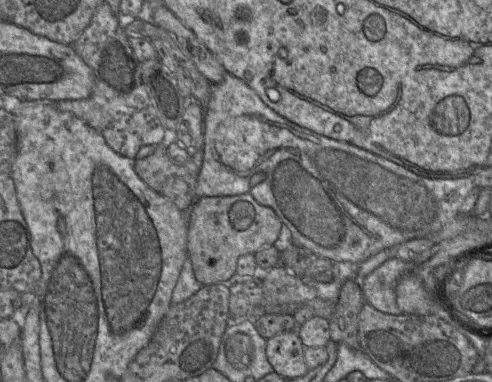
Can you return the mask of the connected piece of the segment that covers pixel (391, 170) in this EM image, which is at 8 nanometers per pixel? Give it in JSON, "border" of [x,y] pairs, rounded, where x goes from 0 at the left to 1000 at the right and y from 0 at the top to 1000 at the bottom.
{"border":[[[461,194],[455,209],[433,220],[427,262],[413,296],[413,424],[396,492],[398,521],[409,516],[472,513],[508,508],[526,534],[553,545],[573,584],[589,602],[600,639],[608,639],[644,670],[685,683],[677,696],[677,733],[673,738],[642,738],[644,777],[685,791],[695,746],[705,733],[724,733],[728,691],[776,654],[797,654],[829,628],[878,618],[892,607],[935,560],[935,545],[949,510],[965,490],[955,461],[919,463],[919,469],[870,469],[856,463],[825,440],[717,377],[685,369],[624,335],[589,319],[545,280],[496,212]]]}

